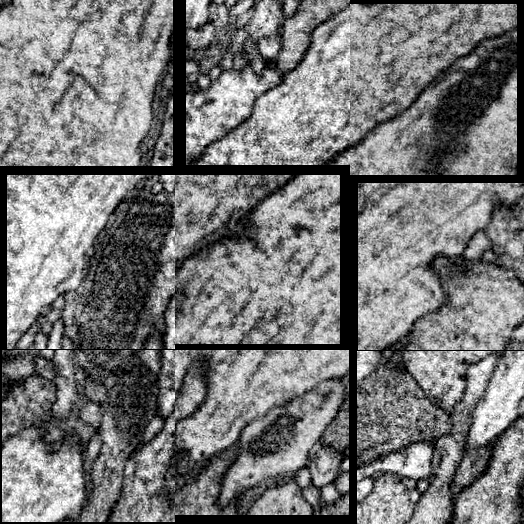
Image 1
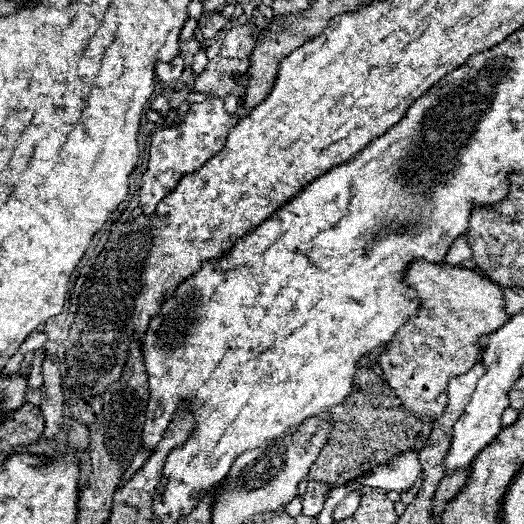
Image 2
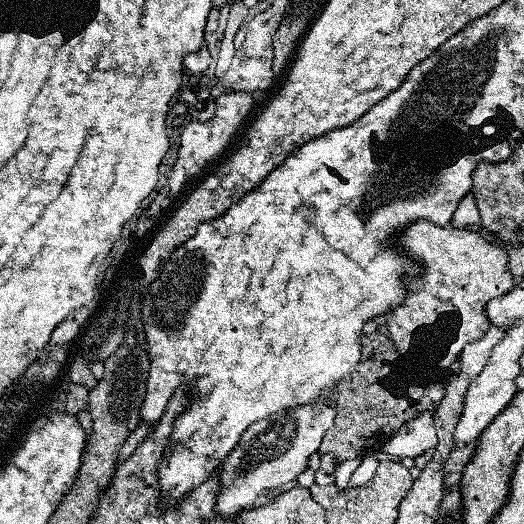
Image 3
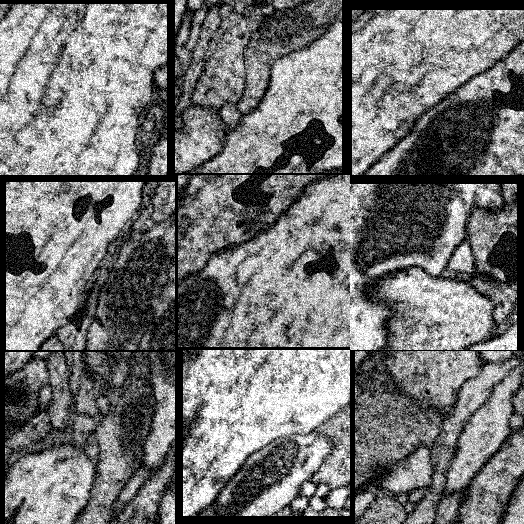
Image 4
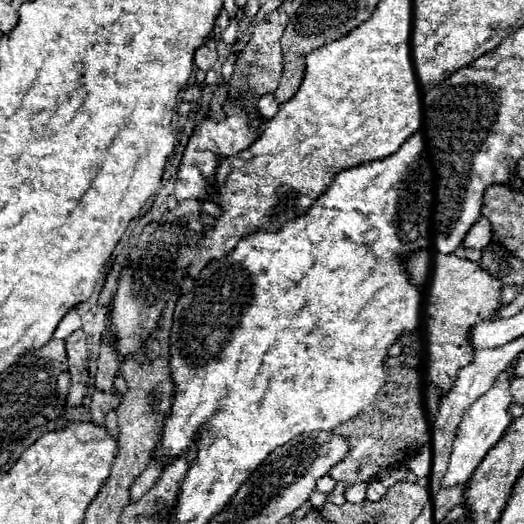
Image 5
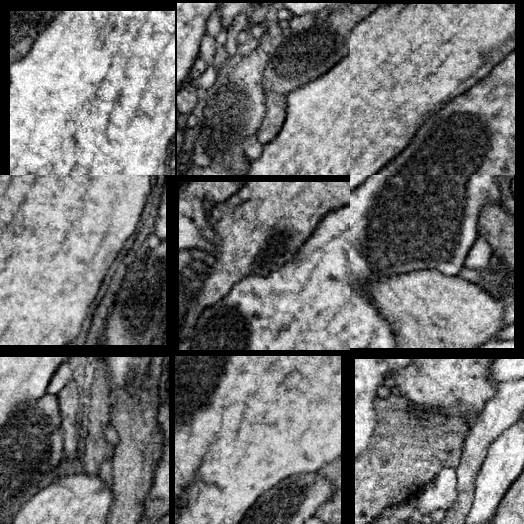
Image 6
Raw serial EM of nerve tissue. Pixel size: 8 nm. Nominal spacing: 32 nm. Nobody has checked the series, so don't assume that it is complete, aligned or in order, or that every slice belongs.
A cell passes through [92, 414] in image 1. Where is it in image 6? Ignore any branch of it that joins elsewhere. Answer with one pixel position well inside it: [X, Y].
[96, 452]

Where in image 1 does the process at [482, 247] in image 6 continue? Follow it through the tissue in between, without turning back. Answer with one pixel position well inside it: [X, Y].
[475, 249]

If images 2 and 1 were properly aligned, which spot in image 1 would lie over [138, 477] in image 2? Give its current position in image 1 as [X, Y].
[147, 451]

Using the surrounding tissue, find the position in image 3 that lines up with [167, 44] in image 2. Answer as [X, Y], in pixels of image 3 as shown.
[193, 36]

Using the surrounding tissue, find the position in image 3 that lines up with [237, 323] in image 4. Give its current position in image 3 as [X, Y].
[230, 288]

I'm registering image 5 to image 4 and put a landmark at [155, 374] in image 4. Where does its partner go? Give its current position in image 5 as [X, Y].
[177, 357]

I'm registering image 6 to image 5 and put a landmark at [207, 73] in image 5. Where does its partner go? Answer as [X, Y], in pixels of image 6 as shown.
[188, 117]

